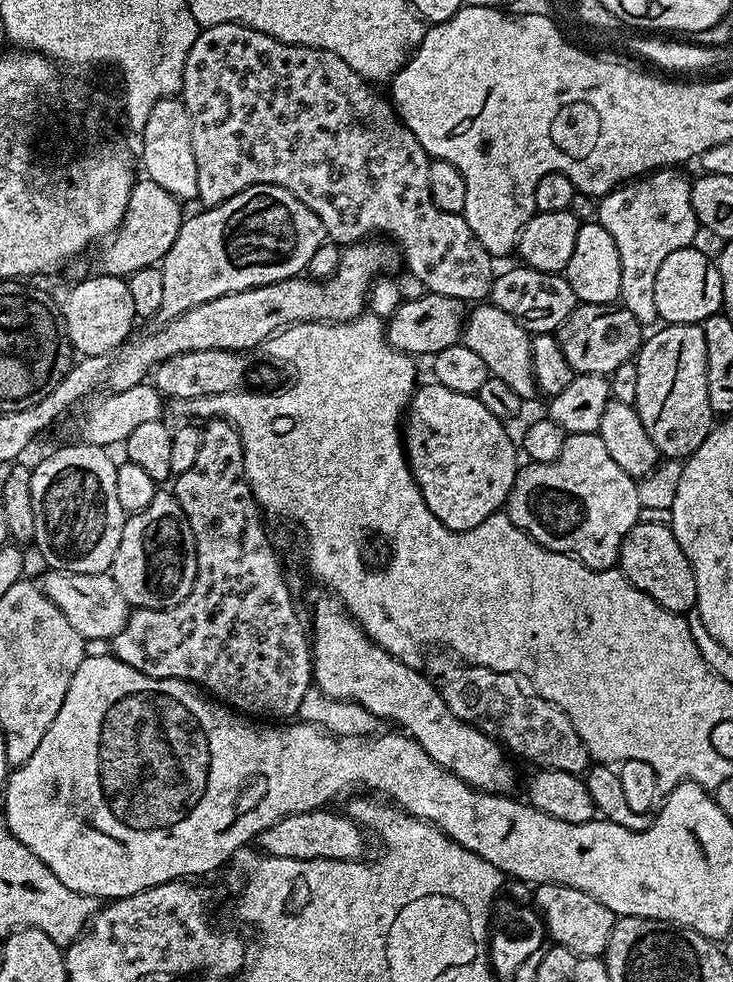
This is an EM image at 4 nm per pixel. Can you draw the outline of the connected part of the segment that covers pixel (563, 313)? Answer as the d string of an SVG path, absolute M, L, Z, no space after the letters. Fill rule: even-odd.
M527 266L520 268L508 268L505 272L501 271L492 282L491 303L498 306L498 310L506 310L510 318L514 318L530 334L538 332L555 333L566 322L566 318L576 309L577 299L574 290L570 290L570 282L563 274L553 274L534 270Z

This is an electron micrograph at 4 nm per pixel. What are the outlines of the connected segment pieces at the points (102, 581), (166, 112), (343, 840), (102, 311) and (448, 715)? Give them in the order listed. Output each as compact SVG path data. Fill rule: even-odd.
M48 568L45 573L38 580L40 589L54 602L54 606L58 606L58 610L62 610L62 614L66 614L70 626L74 626L85 641L111 641L118 630L126 626L130 605L108 572L63 572Z
M183 99L158 101L154 110L150 110L150 118L146 118L142 139L144 141L140 144L140 152L138 148L138 160L142 165L143 175L158 182L158 186L170 190L170 194L174 194L180 201L195 201L198 197L198 166L194 162L190 114Z
M327 807L309 812L290 814L274 826L262 830L258 838L259 851L266 856L277 856L287 860L364 860L368 844L364 841L365 829L341 811L328 812Z
M103 274L89 277L78 281L62 300L64 328L68 331L69 344L80 356L106 356L115 353L129 339L132 323L137 323L138 317L125 277Z
M324 594L328 596L320 597L316 605L312 608L312 624L310 620L310 647L312 650L312 678L315 687L324 695L330 696L335 700L351 700L357 704L361 704L363 708L369 712L371 716L376 717L377 721L384 722L384 720L393 720L396 725L399 726L407 735L411 736L413 740L418 742L418 746L422 746L422 750L426 750L426 754L430 754L430 758L438 766L442 766L446 770L450 770L458 778L462 778L462 782L466 782L472 788L478 789L479 792L493 792L495 794L508 794L513 790L512 787L516 784L516 768L511 764L513 761L510 759L509 753L505 751L503 747L497 741L493 740L491 736L487 736L482 730L478 730L474 725L467 724L458 719L457 716L450 710L450 706L446 706L446 702L442 702L442 694L438 694L438 690L433 686L432 681L428 679L427 675L419 667L411 664L404 664L398 658L394 658L386 650L382 650L382 646L378 646L373 640L371 640L362 629L359 624L349 616L344 605L336 599L335 595Z

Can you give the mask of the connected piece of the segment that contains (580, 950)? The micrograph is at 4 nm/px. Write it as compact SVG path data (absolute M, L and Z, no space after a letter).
M542 884L535 889L535 907L544 918L544 927L553 945L570 950L579 956L603 957L618 917L598 898L590 898L582 890L561 884Z

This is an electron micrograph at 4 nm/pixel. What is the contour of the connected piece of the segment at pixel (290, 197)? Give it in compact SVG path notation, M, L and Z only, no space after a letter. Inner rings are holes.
M255 184L234 194L234 198L222 202L217 208L200 210L197 216L189 215L178 230L178 238L174 238L174 246L170 246L162 261L162 306L154 317L155 323L160 326L169 324L186 310L226 294L245 292L301 275L318 246L325 242L326 233L318 214L314 214L314 210L290 190L277 184Z

